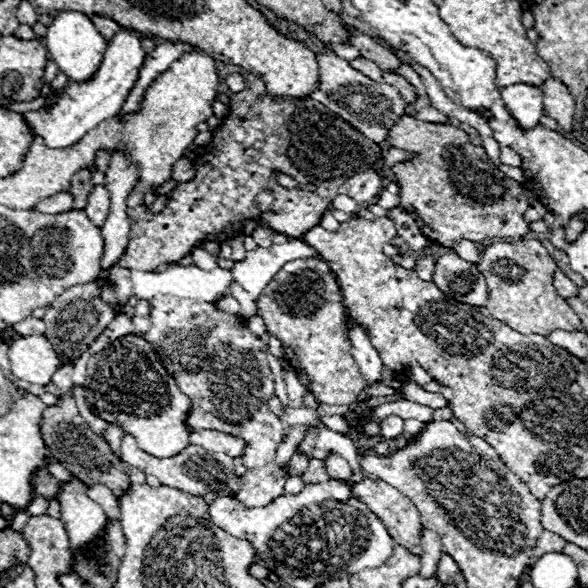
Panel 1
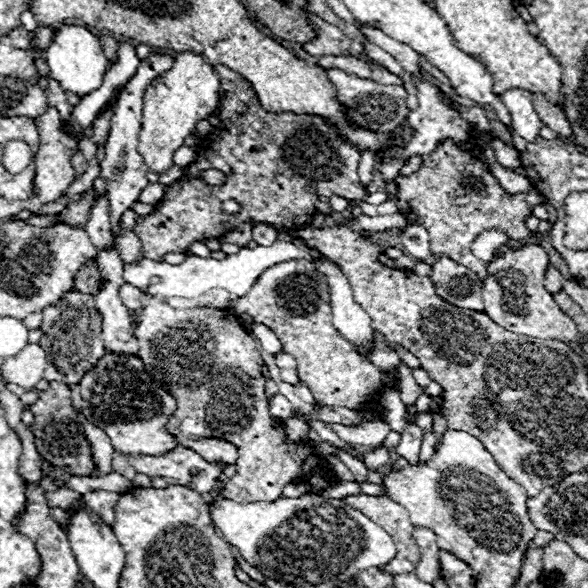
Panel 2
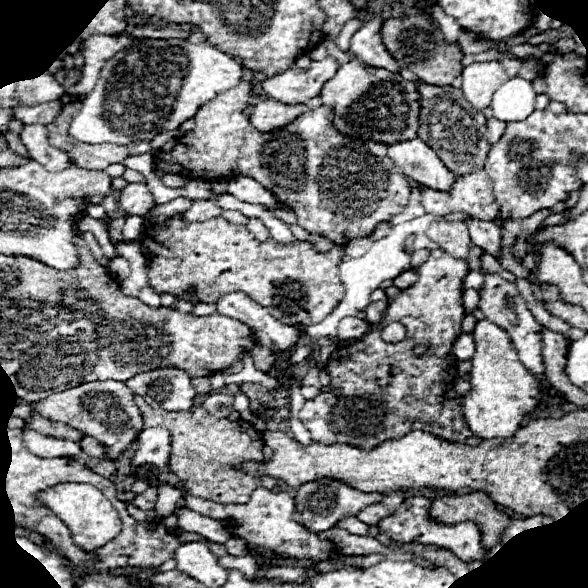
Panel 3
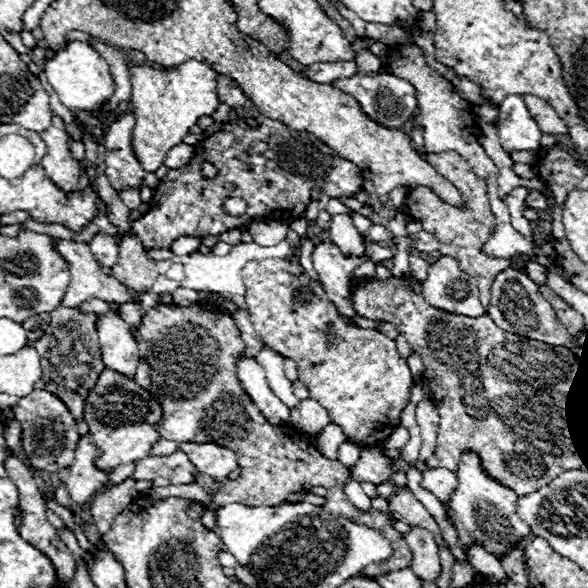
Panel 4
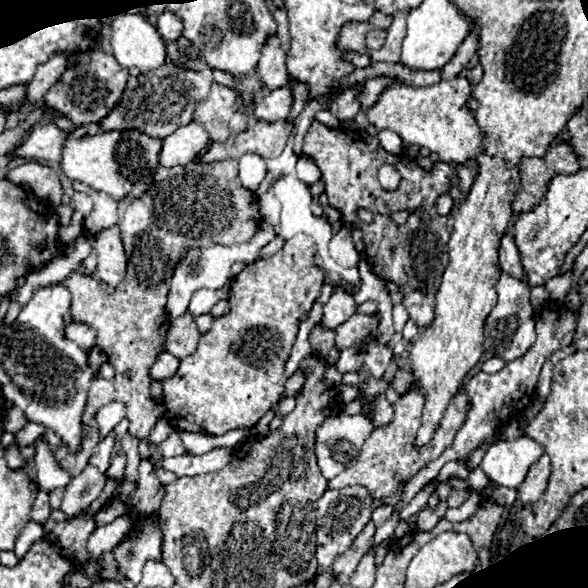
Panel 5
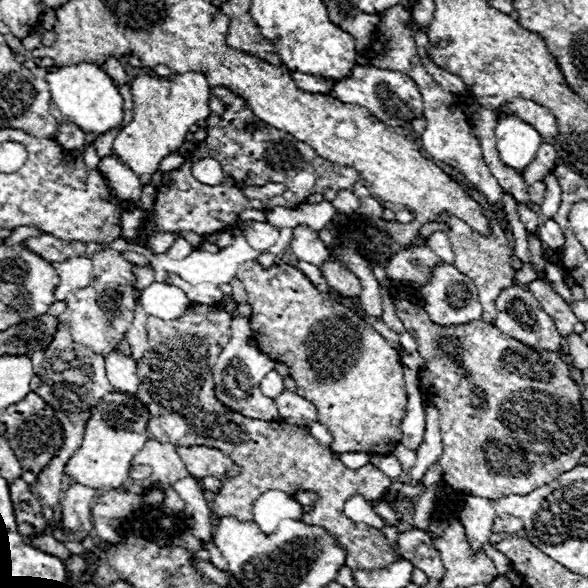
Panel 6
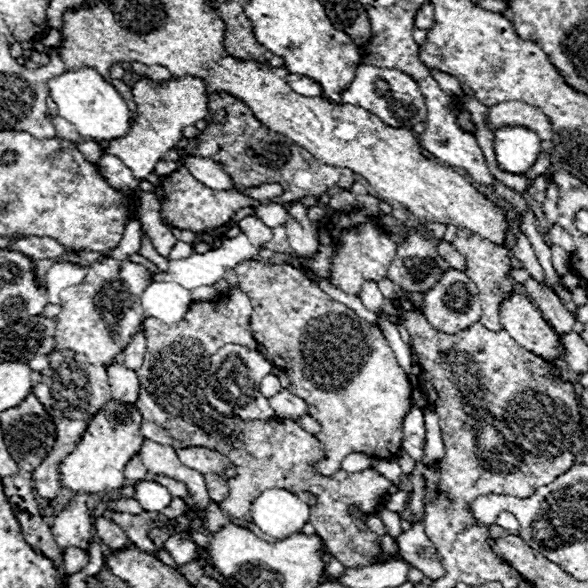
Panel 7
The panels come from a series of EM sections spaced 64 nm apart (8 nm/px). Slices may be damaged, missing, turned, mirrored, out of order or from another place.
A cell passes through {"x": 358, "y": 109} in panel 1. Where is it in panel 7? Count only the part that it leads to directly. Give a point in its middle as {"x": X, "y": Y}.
{"x": 395, "y": 97}

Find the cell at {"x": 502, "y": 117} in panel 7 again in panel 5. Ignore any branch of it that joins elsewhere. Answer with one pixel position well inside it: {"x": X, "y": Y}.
{"x": 531, "y": 491}

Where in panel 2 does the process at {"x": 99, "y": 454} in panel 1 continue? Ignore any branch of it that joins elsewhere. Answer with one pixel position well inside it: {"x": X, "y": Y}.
{"x": 59, "y": 438}

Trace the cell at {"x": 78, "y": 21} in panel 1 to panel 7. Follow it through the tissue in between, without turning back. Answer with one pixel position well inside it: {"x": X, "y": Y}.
{"x": 99, "y": 113}

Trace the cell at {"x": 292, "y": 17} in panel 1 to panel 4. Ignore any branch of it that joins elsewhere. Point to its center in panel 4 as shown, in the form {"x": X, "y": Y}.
{"x": 252, "y": 23}

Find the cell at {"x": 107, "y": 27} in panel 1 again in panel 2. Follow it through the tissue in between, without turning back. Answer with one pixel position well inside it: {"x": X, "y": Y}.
{"x": 111, "y": 46}

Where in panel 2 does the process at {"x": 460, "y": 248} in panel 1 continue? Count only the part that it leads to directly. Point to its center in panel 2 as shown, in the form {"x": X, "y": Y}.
{"x": 485, "y": 247}

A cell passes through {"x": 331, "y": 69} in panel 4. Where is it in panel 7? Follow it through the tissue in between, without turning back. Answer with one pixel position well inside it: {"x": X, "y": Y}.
{"x": 300, "y": 84}

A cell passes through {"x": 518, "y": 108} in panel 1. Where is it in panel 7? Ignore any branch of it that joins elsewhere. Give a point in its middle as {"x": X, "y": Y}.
{"x": 517, "y": 149}

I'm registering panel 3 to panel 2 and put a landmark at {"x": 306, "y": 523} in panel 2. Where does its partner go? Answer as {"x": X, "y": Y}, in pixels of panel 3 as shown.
{"x": 159, "y": 109}

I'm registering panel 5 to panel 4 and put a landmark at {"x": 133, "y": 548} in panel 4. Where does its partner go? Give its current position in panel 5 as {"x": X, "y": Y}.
{"x": 5, "y": 212}

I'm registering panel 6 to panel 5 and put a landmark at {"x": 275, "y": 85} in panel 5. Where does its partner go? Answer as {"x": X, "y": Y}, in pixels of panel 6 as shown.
{"x": 88, "y": 253}

